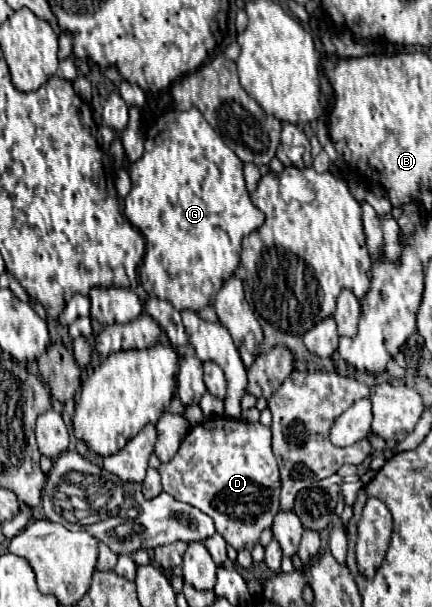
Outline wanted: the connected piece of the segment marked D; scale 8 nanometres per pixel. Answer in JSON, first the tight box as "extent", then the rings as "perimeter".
{"extent":[159,416,279,550],"perimeter":[[[217,416],[191,426],[179,446],[179,452],[171,462],[159,466],[159,474],[163,480],[163,490],[167,490],[175,500],[187,502],[205,512],[213,520],[215,530],[235,550],[253,550],[253,546],[259,542],[261,532],[265,528],[271,528],[273,518],[279,512],[279,470],[271,452],[271,430],[261,422]]]}

